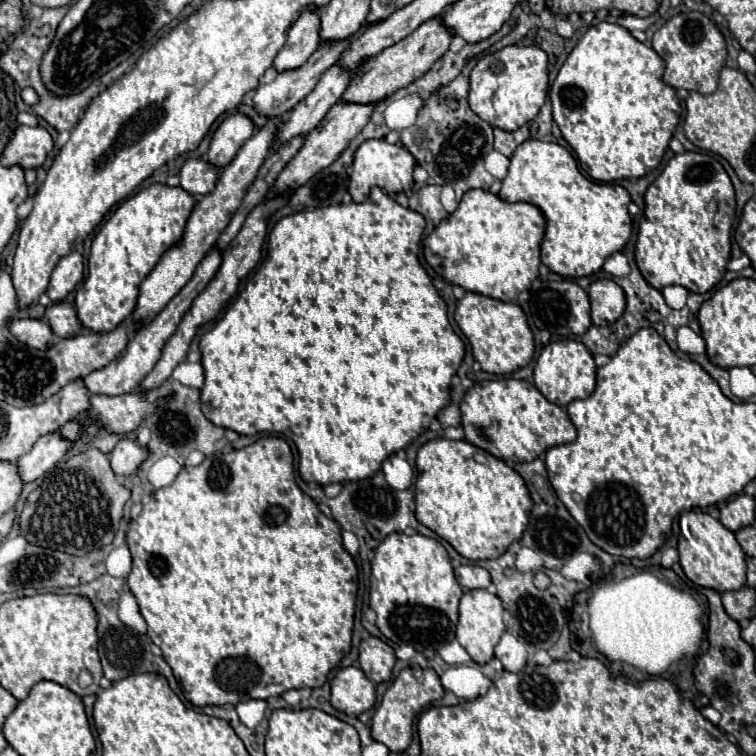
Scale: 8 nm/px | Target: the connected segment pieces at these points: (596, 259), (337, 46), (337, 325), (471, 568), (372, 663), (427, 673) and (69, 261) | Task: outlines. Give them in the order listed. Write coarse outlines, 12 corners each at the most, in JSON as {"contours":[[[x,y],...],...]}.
{"contours":[[[523,141],[499,197],[537,205],[541,261],[597,273],[633,231],[627,189]],[[371,27],[345,41],[323,41],[297,69],[261,85],[255,109],[265,117],[289,113],[341,53]],[[373,187],[287,215],[201,337],[209,421],[373,475],[465,345]],[[479,565],[455,569],[467,589],[487,589],[491,575]],[[371,635],[359,647],[359,665],[373,683],[393,673],[393,647]],[[405,667],[371,719],[371,735],[405,751],[419,709],[445,689],[433,669]],[[73,251],[51,273],[47,295],[63,301],[83,279],[83,257]]]}

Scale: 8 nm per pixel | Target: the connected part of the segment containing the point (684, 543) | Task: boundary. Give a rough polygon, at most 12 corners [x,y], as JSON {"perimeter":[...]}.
{"perimeter":[[701,510],[679,516],[679,557],[701,587],[745,587],[735,533]]}

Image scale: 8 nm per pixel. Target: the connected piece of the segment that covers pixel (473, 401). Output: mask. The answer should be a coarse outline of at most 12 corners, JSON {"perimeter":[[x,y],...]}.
{"perimeter":[[533,383],[461,401],[465,441],[511,465],[577,437]]}

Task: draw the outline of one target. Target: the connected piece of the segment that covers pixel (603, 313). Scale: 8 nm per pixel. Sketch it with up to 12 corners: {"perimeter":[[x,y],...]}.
{"perimeter":[[613,279],[589,287],[591,319],[613,325],[625,311],[625,293]]}

